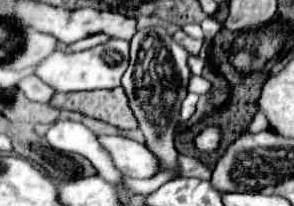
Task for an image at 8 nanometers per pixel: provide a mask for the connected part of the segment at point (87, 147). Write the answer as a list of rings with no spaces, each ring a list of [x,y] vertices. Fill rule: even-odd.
[[[57,121],[49,133],[47,141],[55,151],[71,151],[87,157],[93,167],[99,171],[99,175],[115,185],[121,185],[121,173],[111,167],[111,159],[107,159],[107,153],[99,147],[97,135],[89,131],[83,123],[77,121]]]

